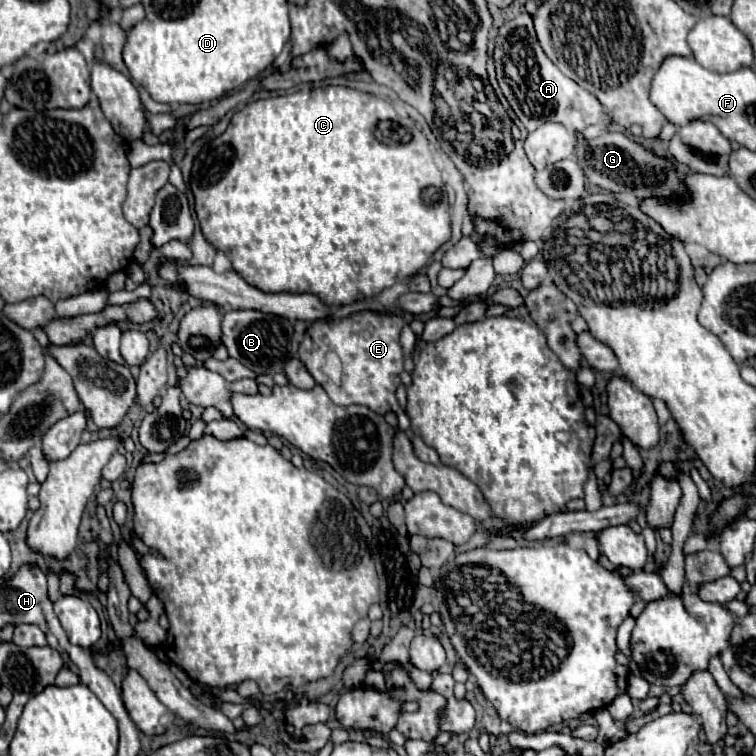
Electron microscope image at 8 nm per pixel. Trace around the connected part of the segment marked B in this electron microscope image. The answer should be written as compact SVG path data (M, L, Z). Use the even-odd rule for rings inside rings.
M228 311L222 321L222 343L228 355L244 363L258 375L274 375L284 371L284 365L298 353L294 327L288 319L266 315L262 311Z

